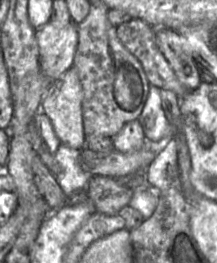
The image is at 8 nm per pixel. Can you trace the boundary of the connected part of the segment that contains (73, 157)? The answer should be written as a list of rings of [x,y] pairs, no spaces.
[[[61,144],[53,155],[60,165],[57,181],[66,196],[71,196],[87,186],[89,179],[94,176],[87,173],[80,164],[81,150]]]

